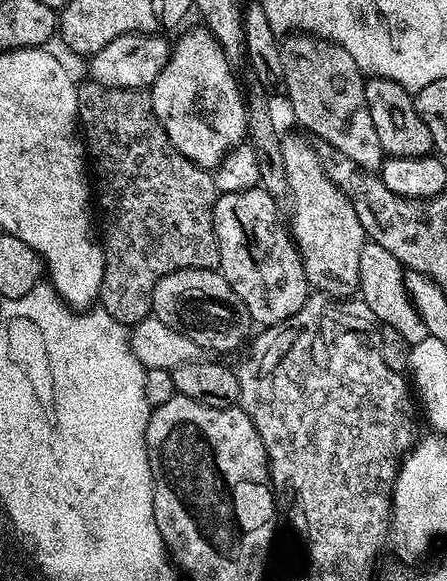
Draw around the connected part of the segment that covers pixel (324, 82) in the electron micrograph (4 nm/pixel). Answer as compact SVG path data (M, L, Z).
M297 35L288 38L282 44L284 67L284 90L291 99L291 109L296 119L309 131L317 136L318 142L326 141L335 147L335 151L343 151L347 159L351 159L360 169L370 171L380 170L386 160L386 153L379 143L379 134L375 131L375 123L371 121L371 111L365 98L366 78L360 67L343 51L343 47L333 44L332 41L322 41L320 38L311 38L307 35Z

